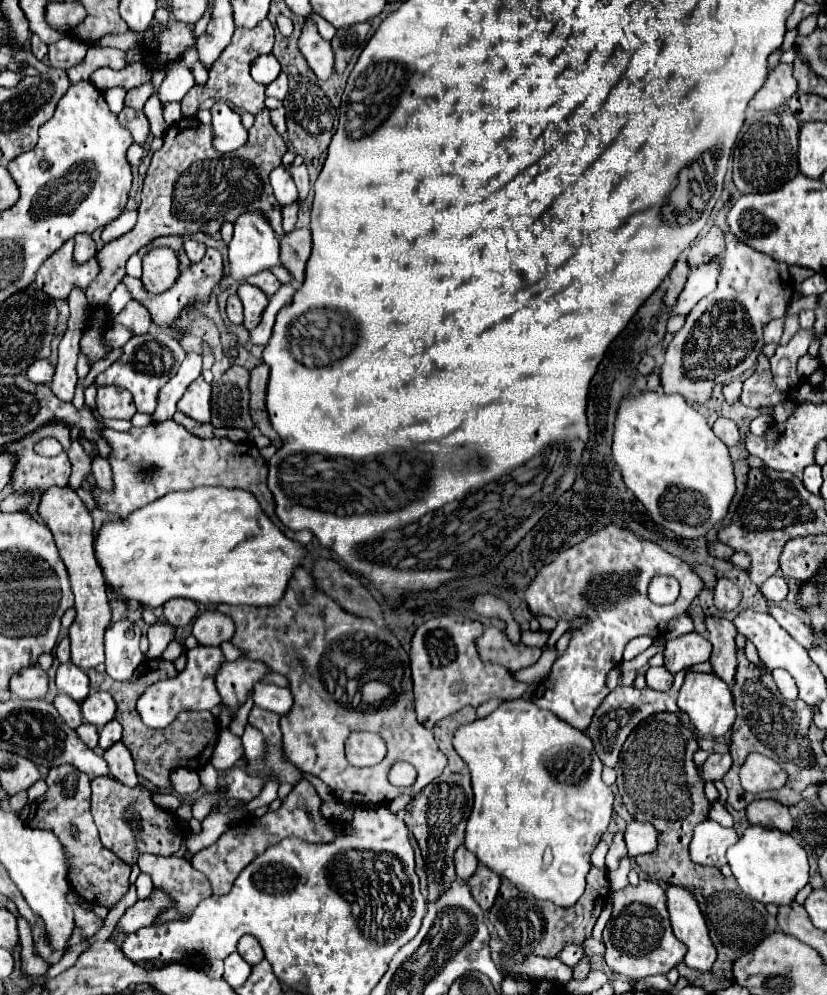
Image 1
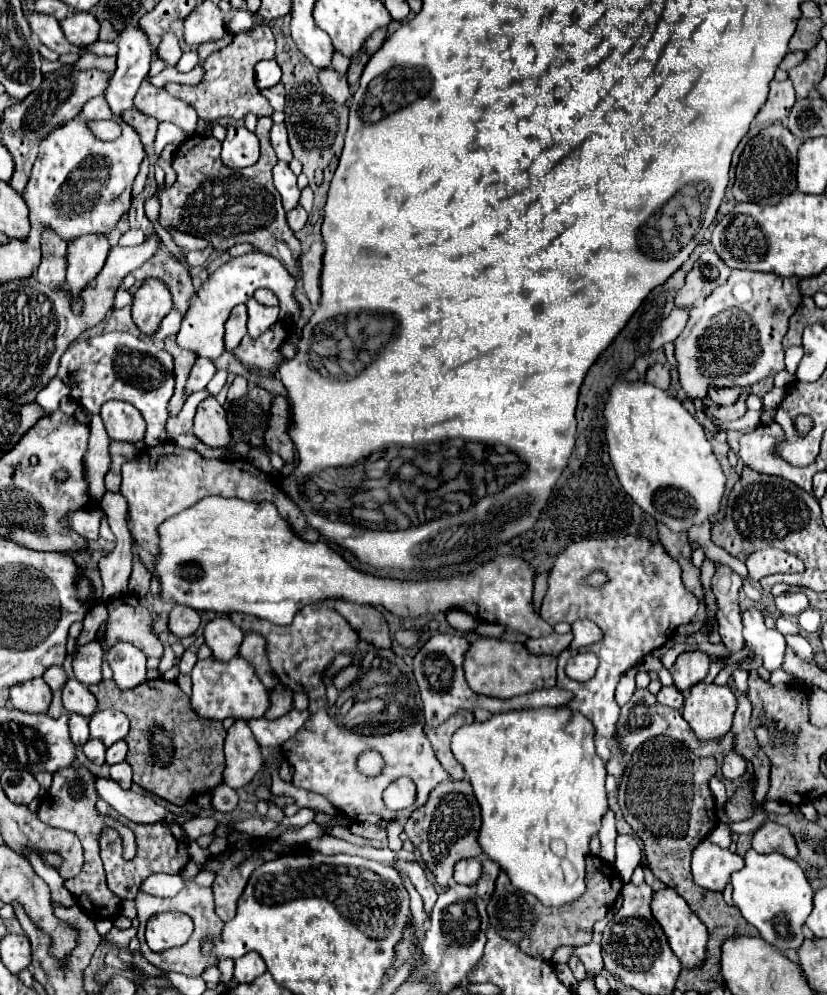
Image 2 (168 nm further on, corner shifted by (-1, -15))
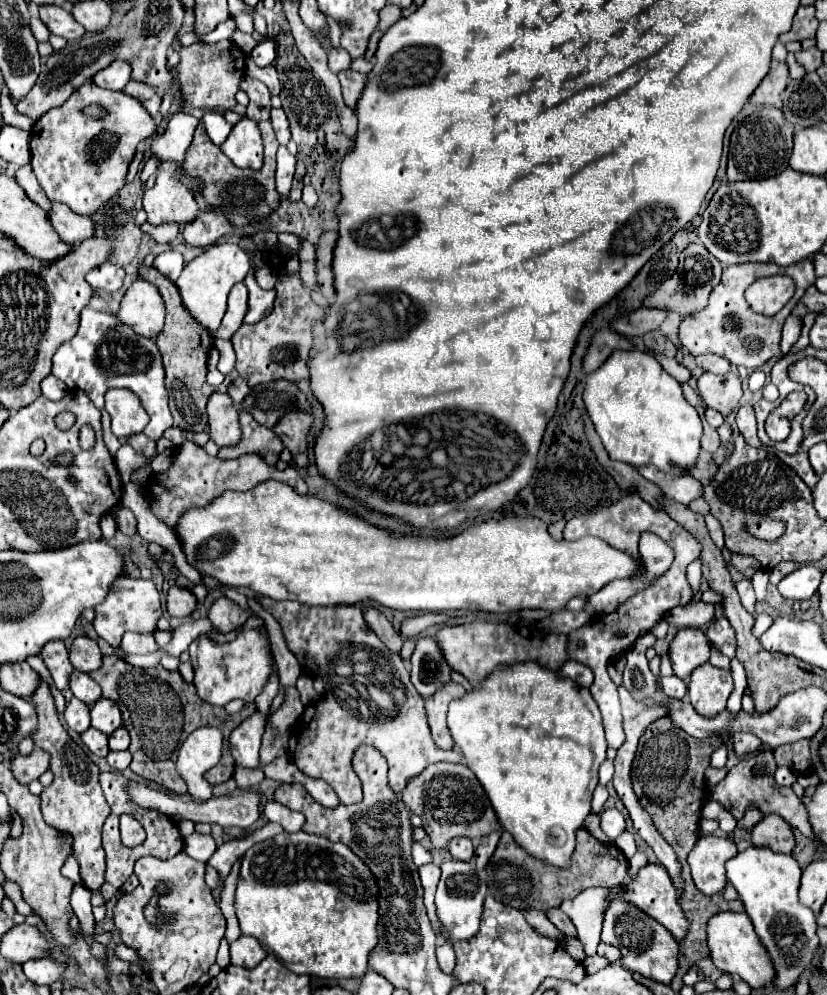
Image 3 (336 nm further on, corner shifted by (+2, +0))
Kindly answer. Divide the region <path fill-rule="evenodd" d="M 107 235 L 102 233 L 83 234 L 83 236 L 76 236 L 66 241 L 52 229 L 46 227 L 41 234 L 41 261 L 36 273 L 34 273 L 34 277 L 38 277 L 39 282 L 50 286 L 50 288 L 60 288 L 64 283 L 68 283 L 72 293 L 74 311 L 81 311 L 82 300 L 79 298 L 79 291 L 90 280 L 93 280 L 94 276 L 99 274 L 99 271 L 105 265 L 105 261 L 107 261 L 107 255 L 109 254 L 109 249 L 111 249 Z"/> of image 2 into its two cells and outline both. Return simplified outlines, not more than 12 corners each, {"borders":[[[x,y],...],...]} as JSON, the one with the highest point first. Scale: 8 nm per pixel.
{"borders":[[[46,227],[34,277],[50,288],[66,283],[68,241]],[[108,234],[68,240],[66,283],[74,311],[79,291],[107,261]]]}

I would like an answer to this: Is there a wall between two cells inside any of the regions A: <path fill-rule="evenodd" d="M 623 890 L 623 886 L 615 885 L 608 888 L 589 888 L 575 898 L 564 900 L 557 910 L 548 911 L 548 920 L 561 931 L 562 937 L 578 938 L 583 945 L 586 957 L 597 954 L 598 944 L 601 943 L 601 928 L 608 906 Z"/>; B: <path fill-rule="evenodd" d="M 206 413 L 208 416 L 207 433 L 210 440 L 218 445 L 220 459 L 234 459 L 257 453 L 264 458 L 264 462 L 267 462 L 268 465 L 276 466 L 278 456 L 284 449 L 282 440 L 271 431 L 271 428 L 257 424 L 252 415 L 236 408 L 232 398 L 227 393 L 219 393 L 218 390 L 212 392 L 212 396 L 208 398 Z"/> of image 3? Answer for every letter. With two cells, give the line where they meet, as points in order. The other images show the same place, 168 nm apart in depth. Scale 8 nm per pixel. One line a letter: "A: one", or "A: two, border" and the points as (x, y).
A: two, border (559, 907), (575, 928), (577, 937)
B: two, border (240, 410), (238, 412), (240, 439), (234, 444), (219, 448)

